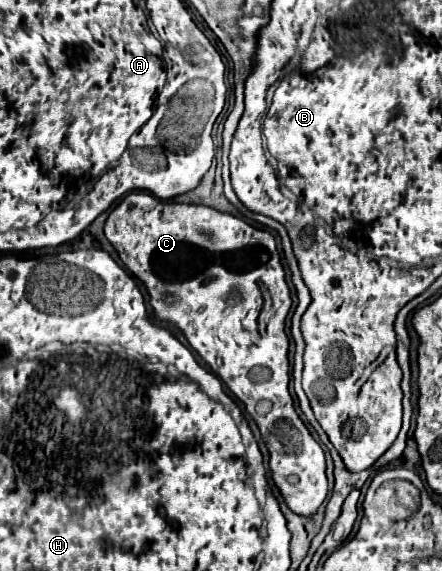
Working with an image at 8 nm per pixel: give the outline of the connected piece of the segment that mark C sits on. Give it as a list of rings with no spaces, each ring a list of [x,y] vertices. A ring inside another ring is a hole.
[[[129,193],[109,213],[105,221],[105,235],[119,253],[123,265],[147,287],[155,317],[171,321],[177,329],[181,329],[189,345],[201,355],[211,371],[219,375],[231,393],[245,403],[247,413],[261,427],[263,441],[269,449],[271,479],[283,495],[287,507],[301,517],[313,517],[325,501],[329,489],[325,477],[325,457],[323,449],[297,415],[289,393],[289,335],[285,331],[285,319],[293,301],[271,231],[257,229],[239,217],[207,205],[167,203],[145,193]],[[165,289],[177,297],[175,305],[163,303]]]

